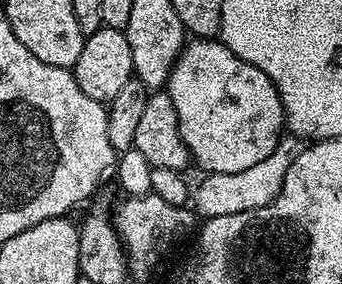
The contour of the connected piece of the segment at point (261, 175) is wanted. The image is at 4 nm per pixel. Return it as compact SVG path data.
M286 134L279 140L276 150L268 154L268 158L248 166L248 170L236 170L236 174L205 173L198 188L196 184L192 192L193 211L202 218L220 218L224 214L244 214L248 210L268 206L276 194L280 194L280 186L284 186L284 174L288 174L292 162L300 158L303 147L303 141L299 137Z

